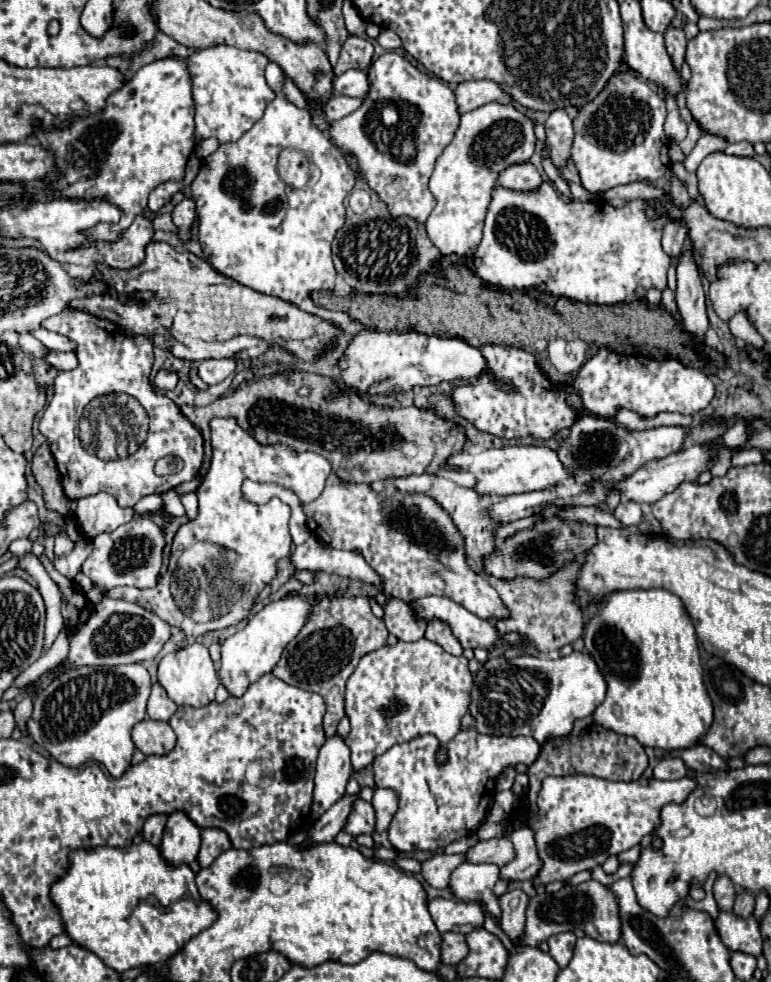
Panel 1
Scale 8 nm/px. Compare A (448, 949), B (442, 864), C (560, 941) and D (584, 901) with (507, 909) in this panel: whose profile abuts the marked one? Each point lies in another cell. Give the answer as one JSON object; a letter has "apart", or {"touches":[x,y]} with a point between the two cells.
{"A":"apart","B":"apart","C":"apart","D":{"touches":[524,921]}}

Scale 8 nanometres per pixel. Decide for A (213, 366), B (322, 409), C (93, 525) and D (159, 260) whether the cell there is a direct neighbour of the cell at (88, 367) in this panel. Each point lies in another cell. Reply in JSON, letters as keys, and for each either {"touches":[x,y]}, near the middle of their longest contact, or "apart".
{"A":"apart","B":{"touches":[201,435]},"C":{"touches":[107,493]},"D":{"touches":[110,321]}}

